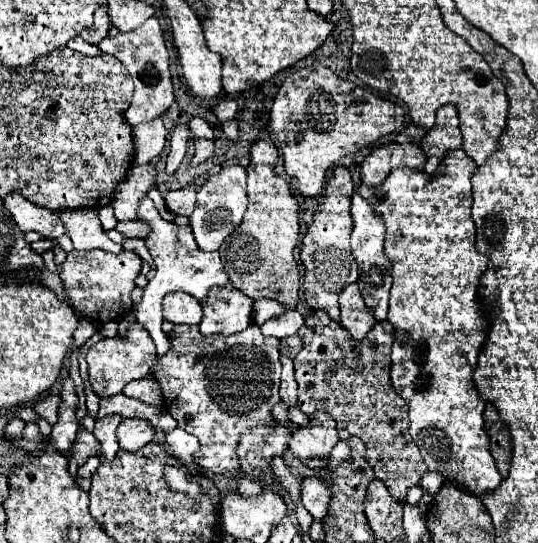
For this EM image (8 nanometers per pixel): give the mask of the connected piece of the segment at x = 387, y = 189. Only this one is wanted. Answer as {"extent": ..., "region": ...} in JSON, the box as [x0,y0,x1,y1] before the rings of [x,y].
{"extent":[357,149,503,497],"region":[[[457,149],[457,151],[449,151],[443,160],[443,163],[439,166],[439,171],[435,171],[433,175],[429,173],[423,173],[423,171],[413,171],[413,169],[397,169],[397,171],[391,171],[389,179],[385,179],[385,183],[377,189],[369,189],[365,185],[361,185],[357,191],[369,201],[373,203],[373,209],[377,213],[383,215],[385,219],[385,227],[387,227],[387,235],[385,235],[385,255],[391,259],[393,263],[393,287],[391,287],[391,297],[389,297],[389,317],[387,321],[393,325],[395,333],[393,333],[393,351],[391,351],[391,381],[393,381],[393,387],[395,391],[403,397],[403,399],[409,399],[409,433],[413,435],[413,441],[415,445],[419,447],[429,471],[437,471],[443,475],[443,483],[449,483],[449,485],[461,485],[465,487],[467,493],[475,495],[475,497],[485,497],[487,493],[495,491],[503,477],[499,475],[497,471],[497,465],[495,465],[495,459],[489,451],[489,435],[485,431],[485,421],[483,421],[483,411],[485,411],[485,401],[481,399],[475,383],[473,383],[473,369],[477,367],[477,357],[481,353],[481,347],[487,339],[487,331],[489,331],[489,315],[487,315],[487,305],[481,301],[479,297],[479,281],[483,277],[483,273],[487,271],[487,265],[489,265],[489,257],[487,255],[481,255],[477,249],[475,249],[475,223],[471,219],[471,205],[473,205],[473,197],[471,197],[471,175],[477,171],[477,165],[475,161],[463,151],[463,149]]]}

